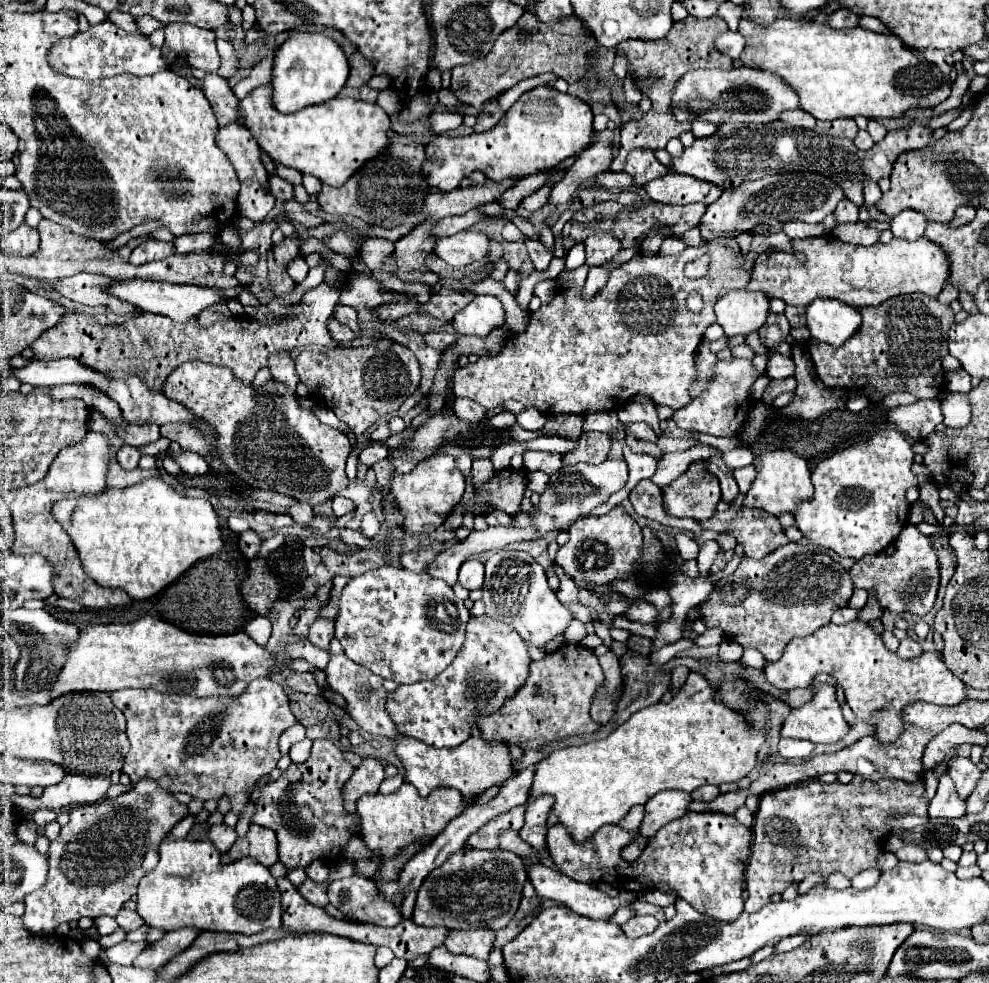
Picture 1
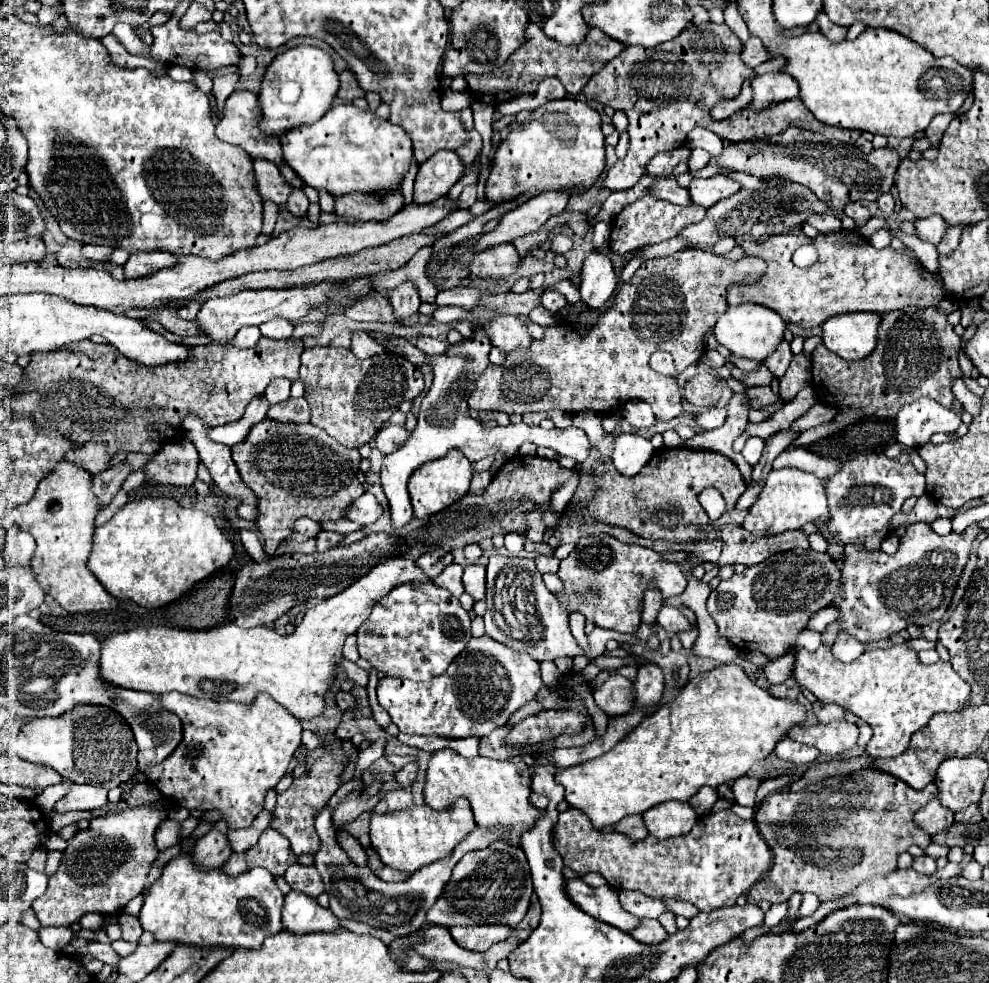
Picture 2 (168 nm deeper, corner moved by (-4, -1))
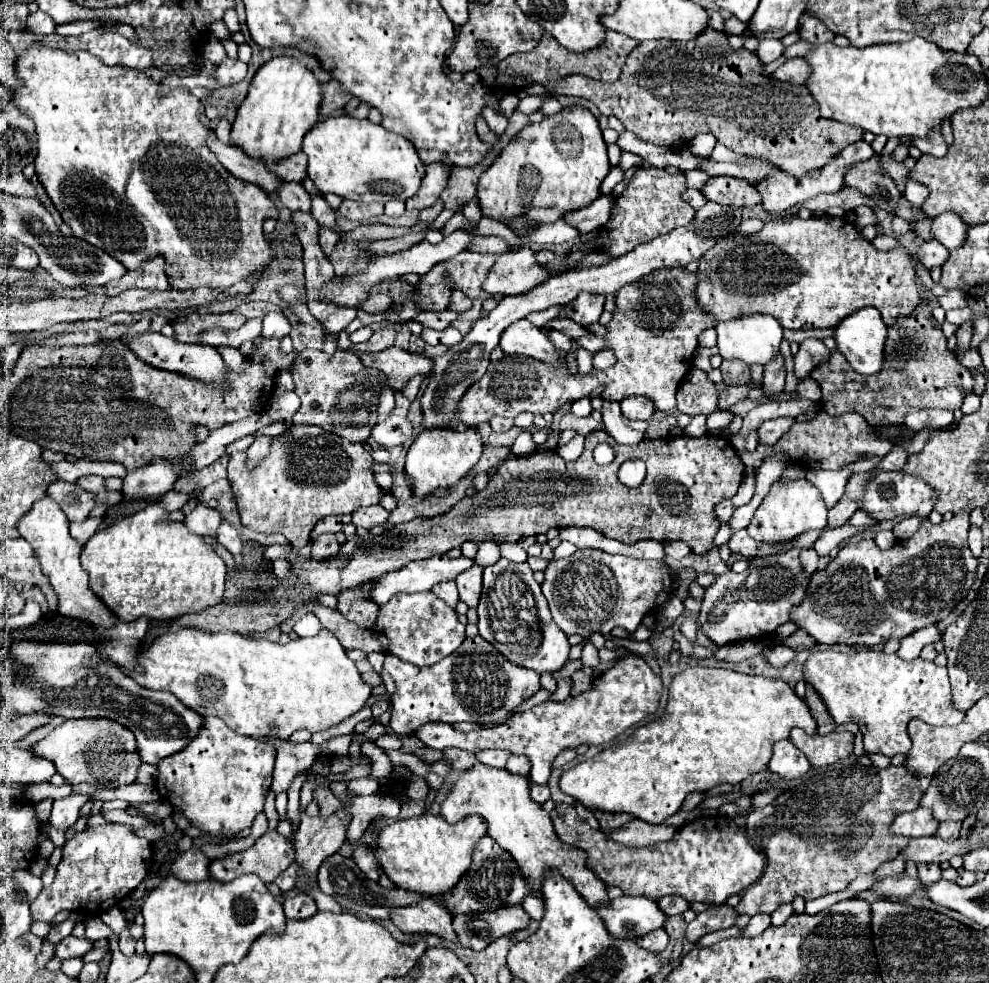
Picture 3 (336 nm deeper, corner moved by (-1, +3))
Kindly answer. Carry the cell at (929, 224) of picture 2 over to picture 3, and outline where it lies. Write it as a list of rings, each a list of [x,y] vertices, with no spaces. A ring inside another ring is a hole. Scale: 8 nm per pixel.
[[[941,213],[931,219],[931,237],[943,243],[947,249],[957,249],[965,241],[967,225],[957,213]]]

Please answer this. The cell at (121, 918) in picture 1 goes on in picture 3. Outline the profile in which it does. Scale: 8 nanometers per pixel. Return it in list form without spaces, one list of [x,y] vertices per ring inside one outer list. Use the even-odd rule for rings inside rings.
[[[129,925],[119,933],[119,949],[121,949],[121,953],[125,953],[125,955],[135,953],[135,939],[129,935]]]

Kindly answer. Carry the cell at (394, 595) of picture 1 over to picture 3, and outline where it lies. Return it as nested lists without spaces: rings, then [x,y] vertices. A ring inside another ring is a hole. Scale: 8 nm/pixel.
[[[433,591],[393,595],[385,605],[379,605],[377,619],[369,631],[381,643],[381,653],[395,655],[415,667],[439,663],[441,657],[451,655],[465,639],[465,625],[459,623],[455,609],[441,601]]]

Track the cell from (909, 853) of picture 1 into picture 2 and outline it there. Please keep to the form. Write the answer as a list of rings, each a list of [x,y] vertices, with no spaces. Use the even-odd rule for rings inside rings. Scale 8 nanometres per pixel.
[[[922,855],[922,857],[916,857],[912,867],[918,871],[918,873],[924,873],[924,875],[932,875],[936,873],[936,861],[928,855]]]

